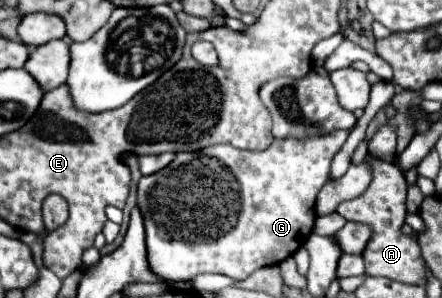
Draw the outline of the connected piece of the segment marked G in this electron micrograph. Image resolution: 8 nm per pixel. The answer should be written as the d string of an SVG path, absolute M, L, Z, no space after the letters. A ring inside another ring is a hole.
M337 130L305 141L275 139L271 147L261 153L235 149L231 145L213 145L195 153L177 153L165 169L141 177L137 187L137 207L145 221L151 271L165 281L187 281L197 273L221 273L243 281L255 269L281 263L293 255L313 231L317 219L317 193L327 183L333 157L343 147L348 134L346 130ZM211 159L225 163L229 171L211 171Z

